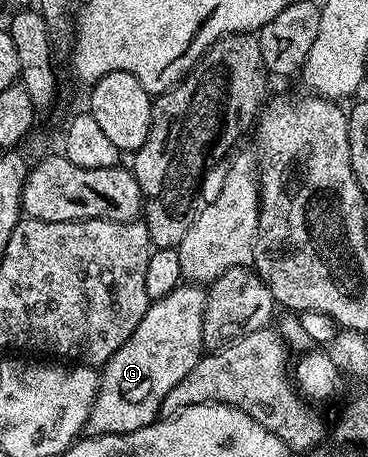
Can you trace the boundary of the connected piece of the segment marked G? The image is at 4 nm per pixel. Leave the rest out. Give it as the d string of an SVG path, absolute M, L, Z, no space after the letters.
M181 285L166 293L166 297L150 302L137 328L100 371L100 388L87 425L87 430L93 436L136 432L156 421L166 393L170 393L170 389L174 389L174 385L178 385L178 381L182 381L182 377L186 377L186 373L198 365L205 350L202 317L206 313L207 300L208 292L203 286Z

